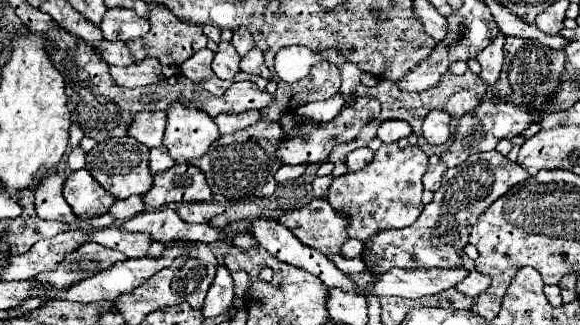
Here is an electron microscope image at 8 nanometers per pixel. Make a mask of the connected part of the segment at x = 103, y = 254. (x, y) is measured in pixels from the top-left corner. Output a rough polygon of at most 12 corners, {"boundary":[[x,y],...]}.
{"boundary":[[99,243],[65,255],[51,273],[39,273],[49,289],[69,289],[127,257]]}

